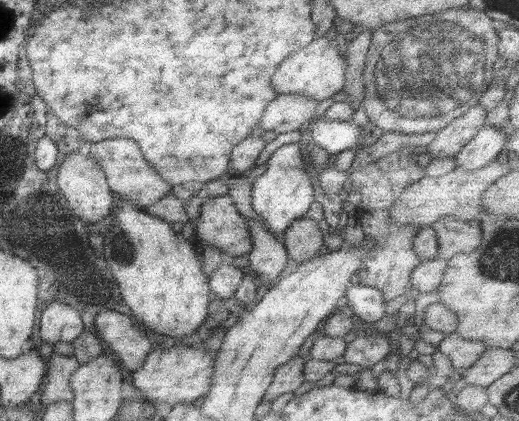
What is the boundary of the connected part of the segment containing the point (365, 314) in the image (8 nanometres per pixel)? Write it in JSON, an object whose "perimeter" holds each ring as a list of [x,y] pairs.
{"perimeter":[[[352,285],[352,287],[346,289],[346,294],[343,296],[342,302],[346,304],[345,306],[349,306],[349,308],[341,309],[346,309],[347,313],[351,316],[356,316],[362,323],[376,322],[376,320],[380,320],[386,314],[384,312],[386,302],[381,292],[370,286]]]}

